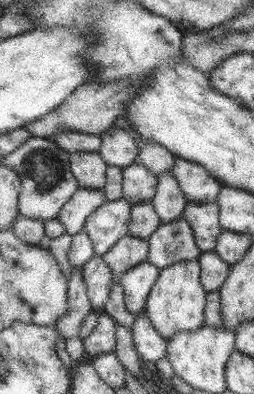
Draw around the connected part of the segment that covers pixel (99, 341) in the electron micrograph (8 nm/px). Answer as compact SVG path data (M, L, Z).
M103 310L94 332L84 340L86 352L96 360L101 354L117 350L117 320Z

